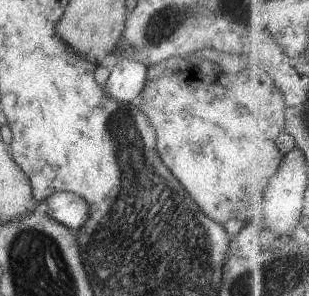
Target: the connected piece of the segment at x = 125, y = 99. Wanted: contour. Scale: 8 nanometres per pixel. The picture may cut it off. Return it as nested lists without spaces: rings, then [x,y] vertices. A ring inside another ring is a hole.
[[[119,57],[103,86],[106,96],[122,104],[131,104],[146,86],[148,69],[142,62],[129,57]]]

